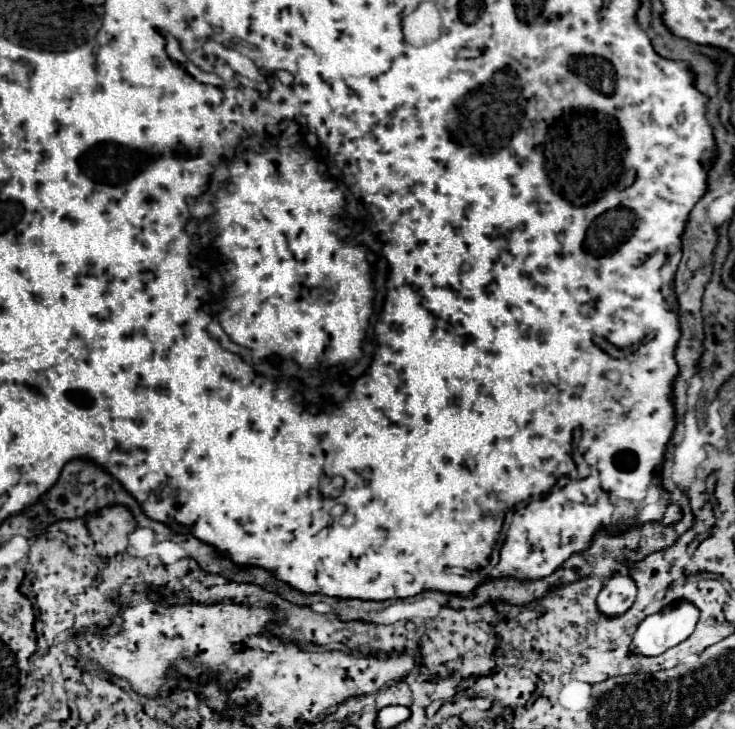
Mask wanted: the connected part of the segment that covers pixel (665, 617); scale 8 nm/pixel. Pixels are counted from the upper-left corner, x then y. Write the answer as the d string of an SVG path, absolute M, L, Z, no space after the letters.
M678 600L670 606L670 610L664 608L640 622L632 638L632 648L644 656L658 656L686 640L694 632L698 618L700 610L692 602Z

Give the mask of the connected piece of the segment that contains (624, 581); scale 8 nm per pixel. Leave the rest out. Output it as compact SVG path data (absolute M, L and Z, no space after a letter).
M616 570L612 572L612 576L598 594L598 610L608 616L618 616L632 606L634 598L636 598L634 578L624 570Z

